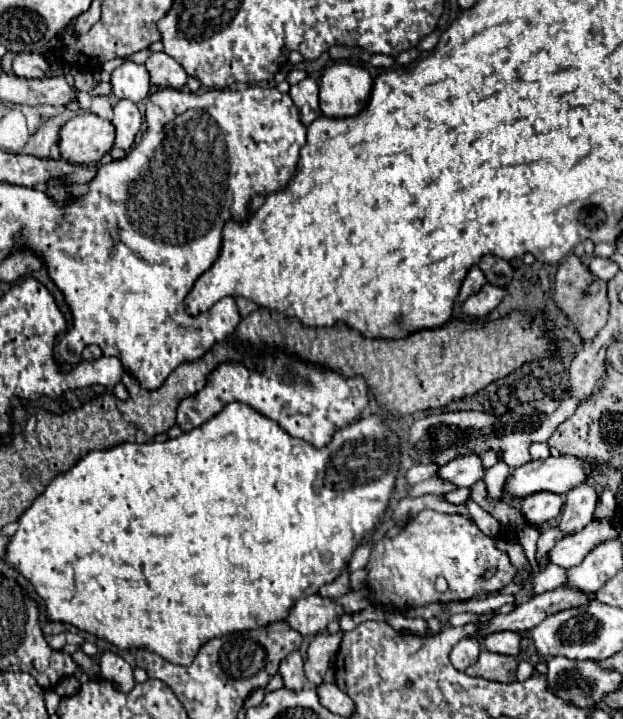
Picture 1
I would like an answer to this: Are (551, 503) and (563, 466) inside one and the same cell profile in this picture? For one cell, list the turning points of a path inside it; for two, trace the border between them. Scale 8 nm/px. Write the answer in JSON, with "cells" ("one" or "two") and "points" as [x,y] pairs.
{"cells":"two","points":[[517,504],[519,502],[522,502],[526,497],[529,497],[529,494],[541,493],[544,491],[550,493],[557,493],[563,497]]}

